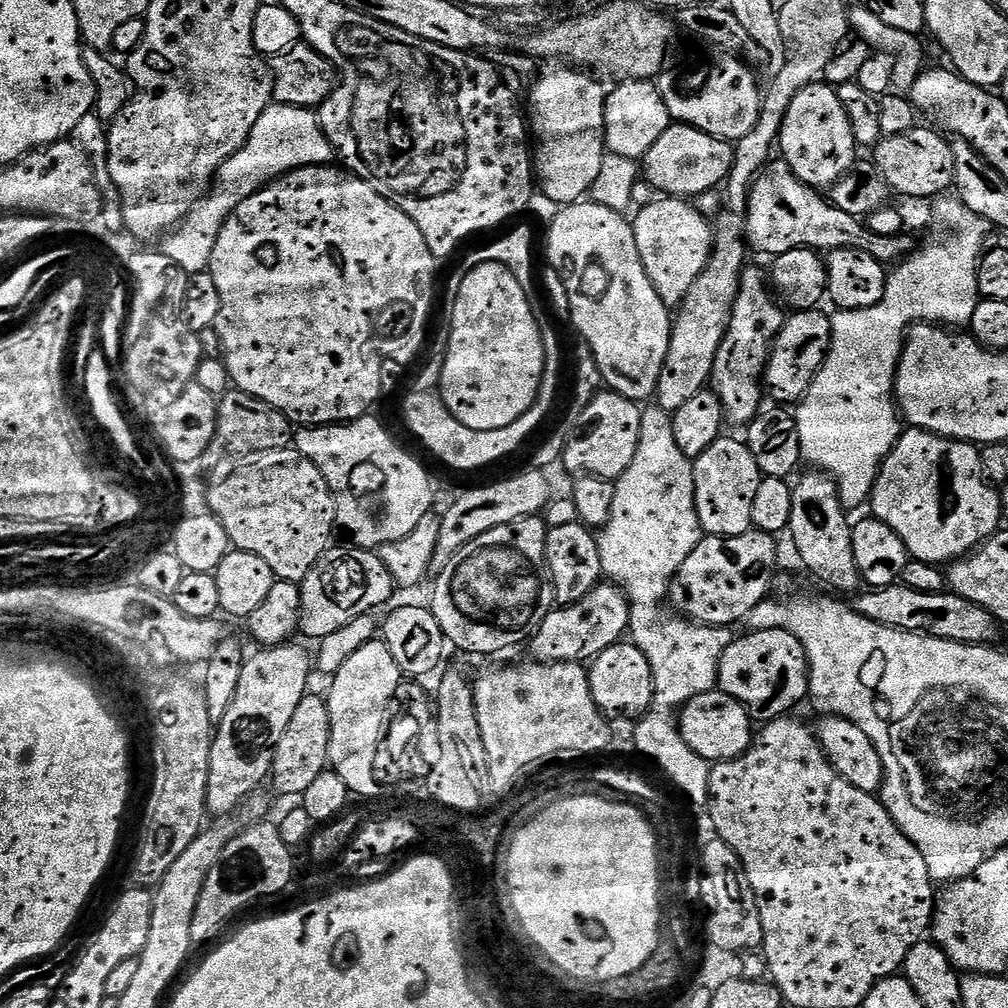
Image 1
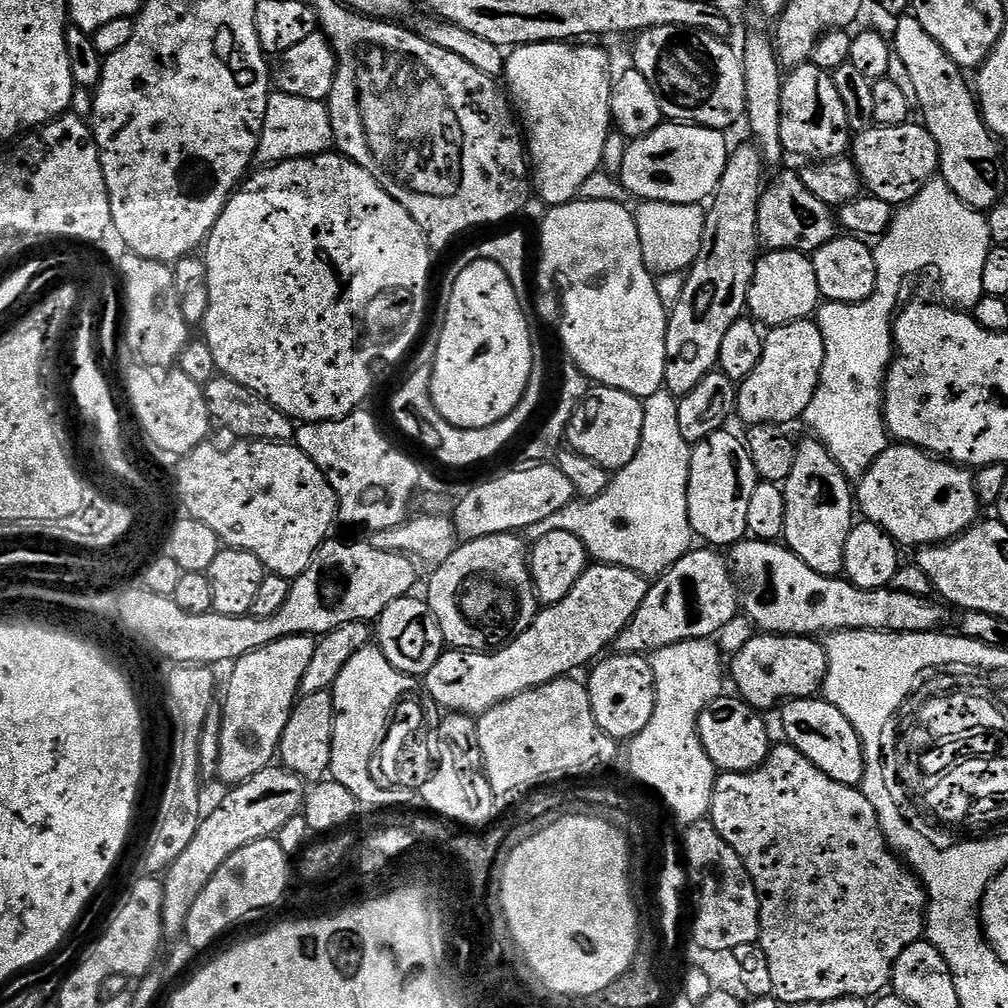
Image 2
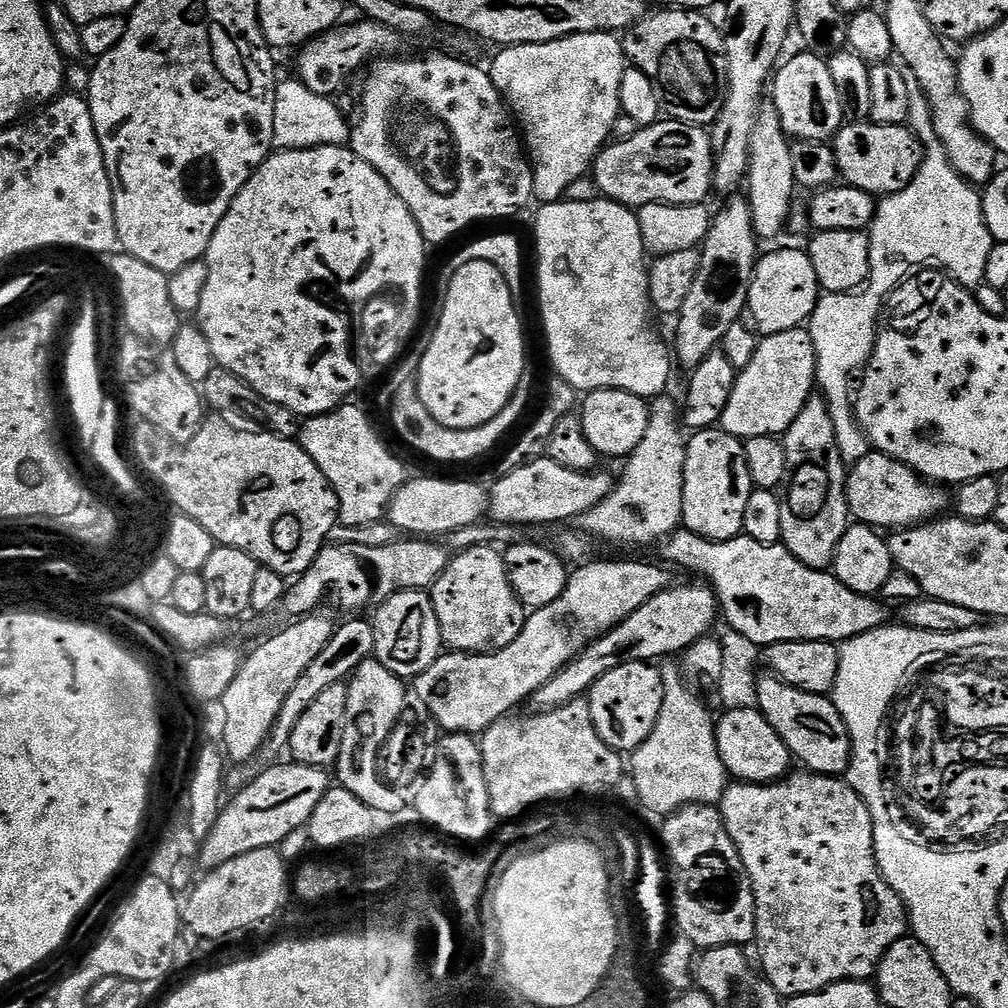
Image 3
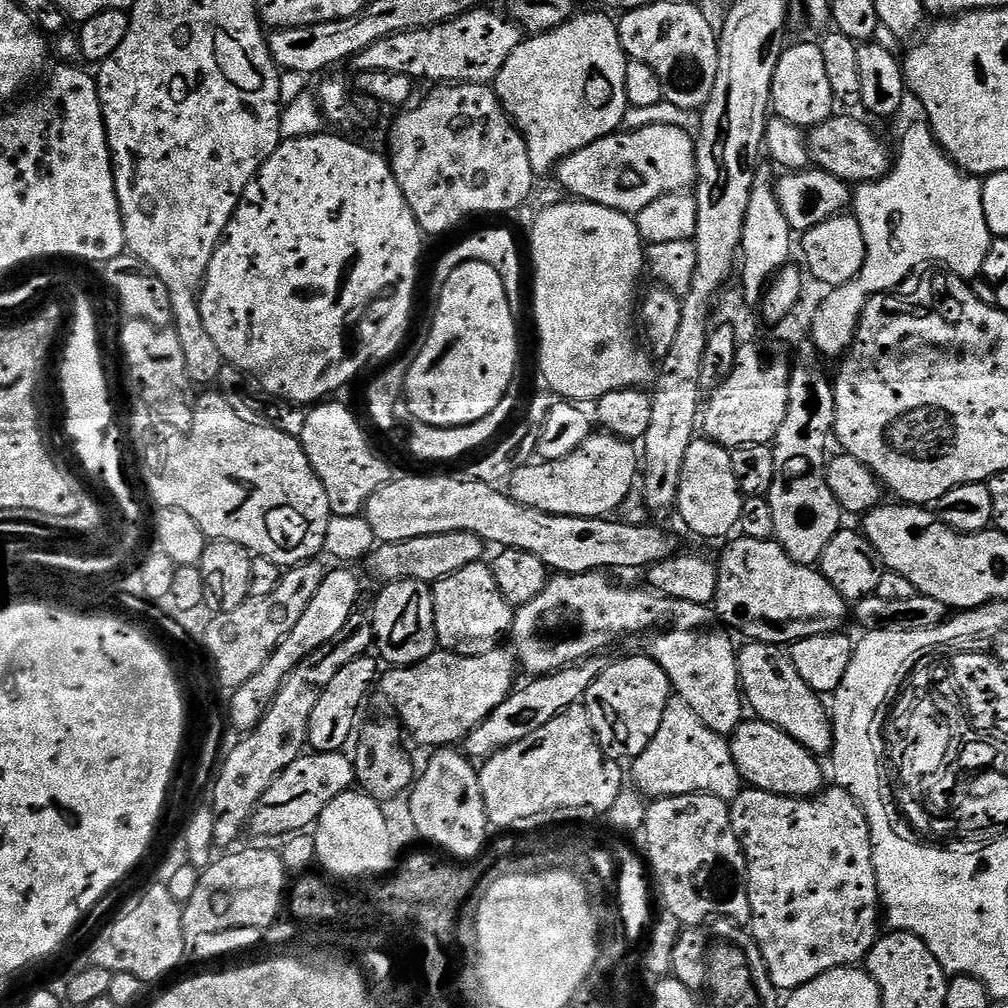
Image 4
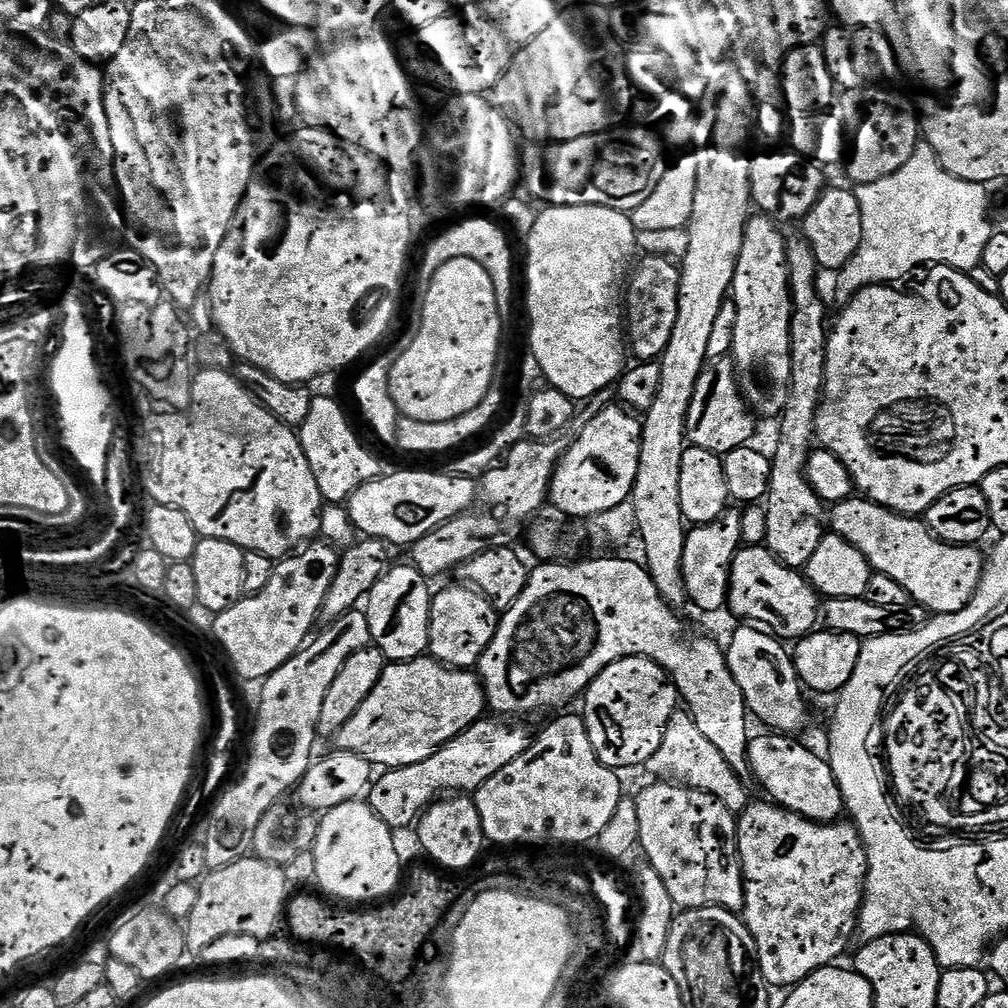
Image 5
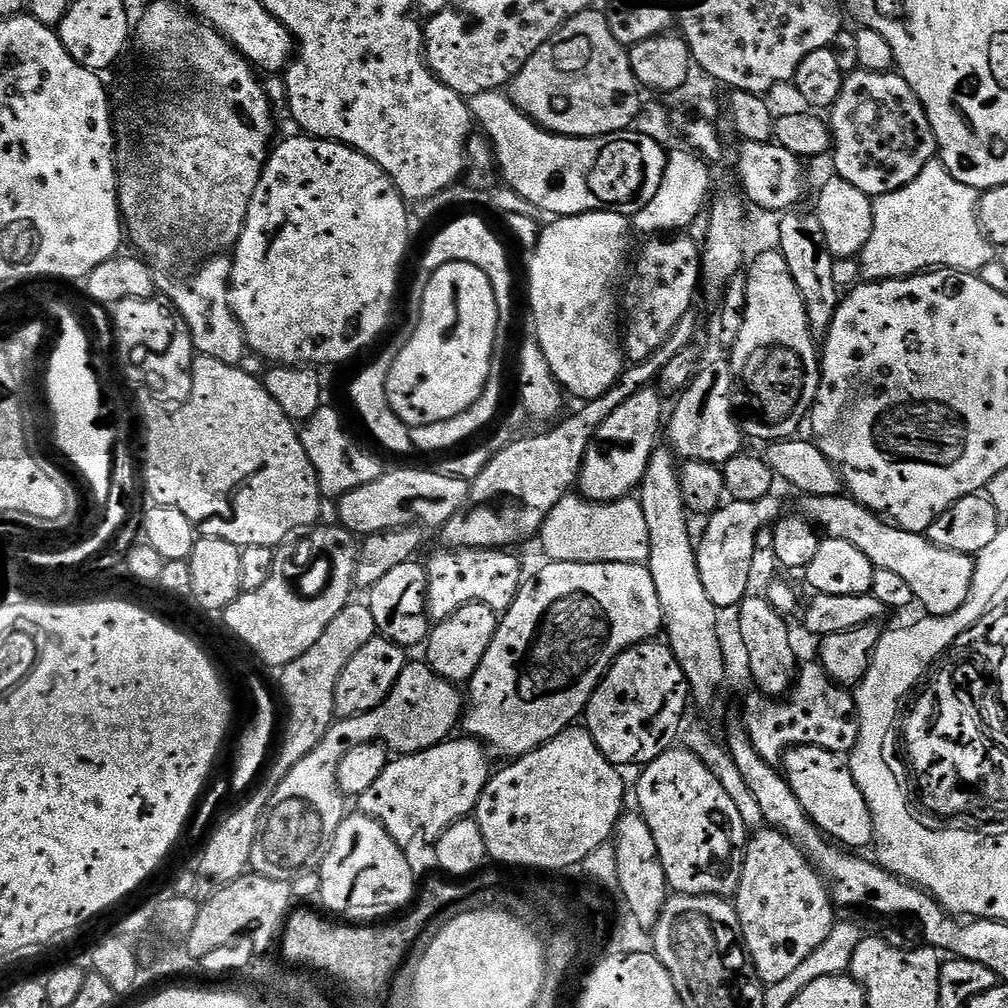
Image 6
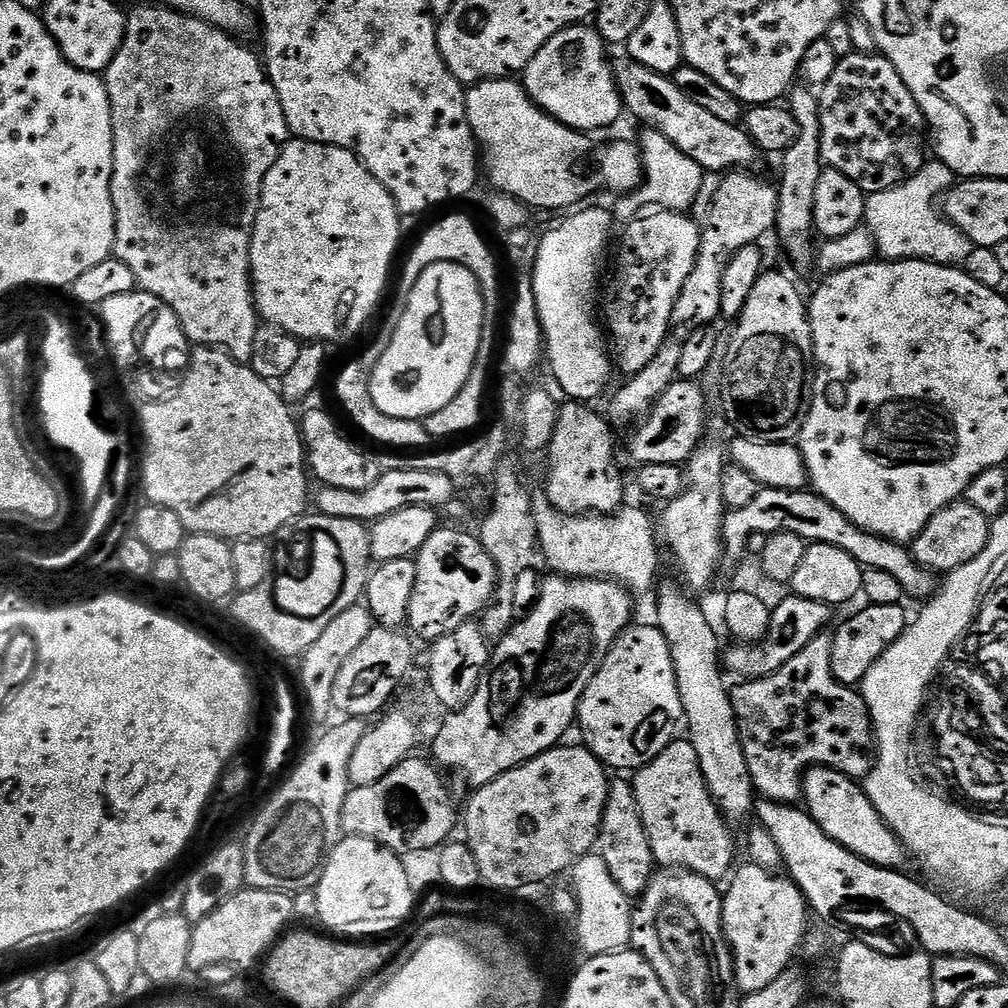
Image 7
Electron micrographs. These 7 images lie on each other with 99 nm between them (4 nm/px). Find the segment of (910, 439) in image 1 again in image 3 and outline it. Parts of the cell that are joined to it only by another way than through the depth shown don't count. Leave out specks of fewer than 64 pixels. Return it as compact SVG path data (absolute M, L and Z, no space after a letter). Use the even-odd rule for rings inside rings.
M875 450L851 465L846 487L851 519L877 530L913 528L915 524L937 519L943 513L940 511L950 504L949 493L947 496L939 483L925 480L908 465Z

